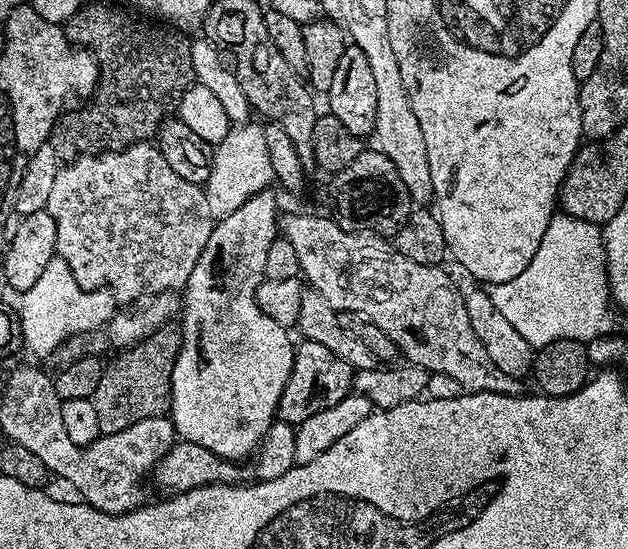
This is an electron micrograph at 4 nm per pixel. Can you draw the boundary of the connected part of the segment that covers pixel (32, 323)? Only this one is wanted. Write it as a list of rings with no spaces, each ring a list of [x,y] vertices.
[[[58,256],[46,264],[34,288],[23,291],[19,298],[18,334],[24,337],[32,354],[54,353],[67,338],[84,334],[95,326],[103,327],[118,310],[118,303],[108,290],[83,290],[66,262]]]

